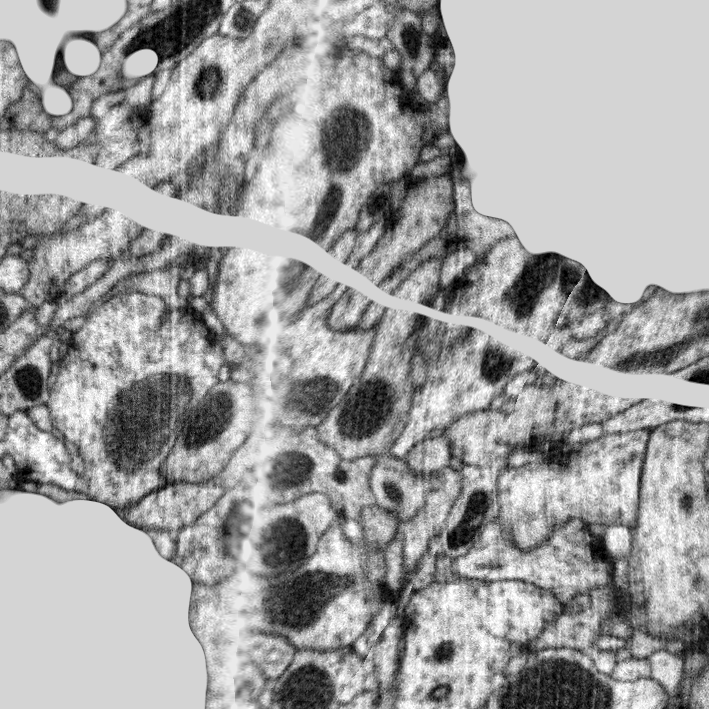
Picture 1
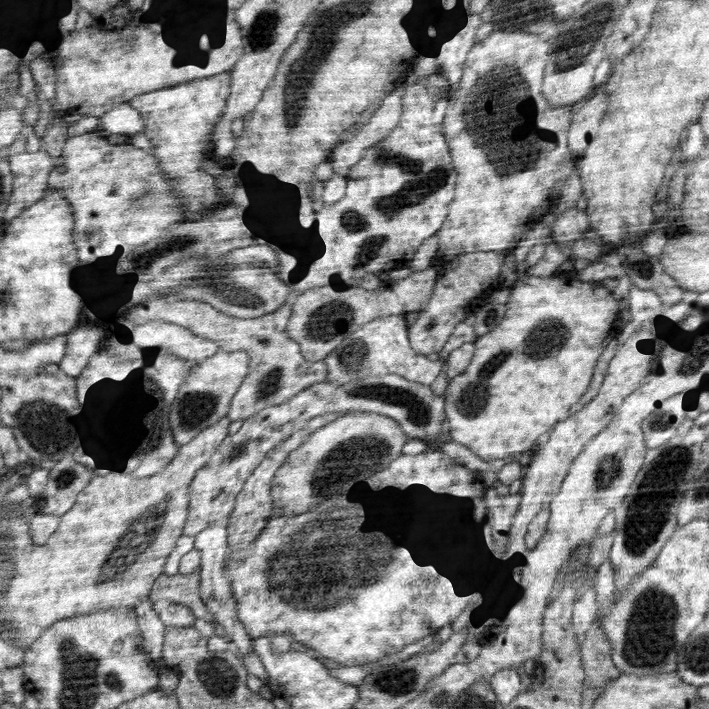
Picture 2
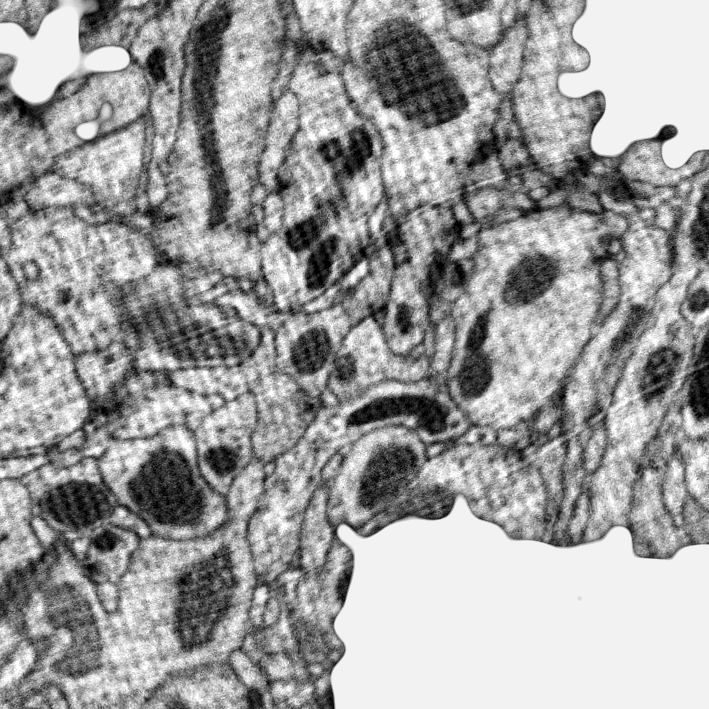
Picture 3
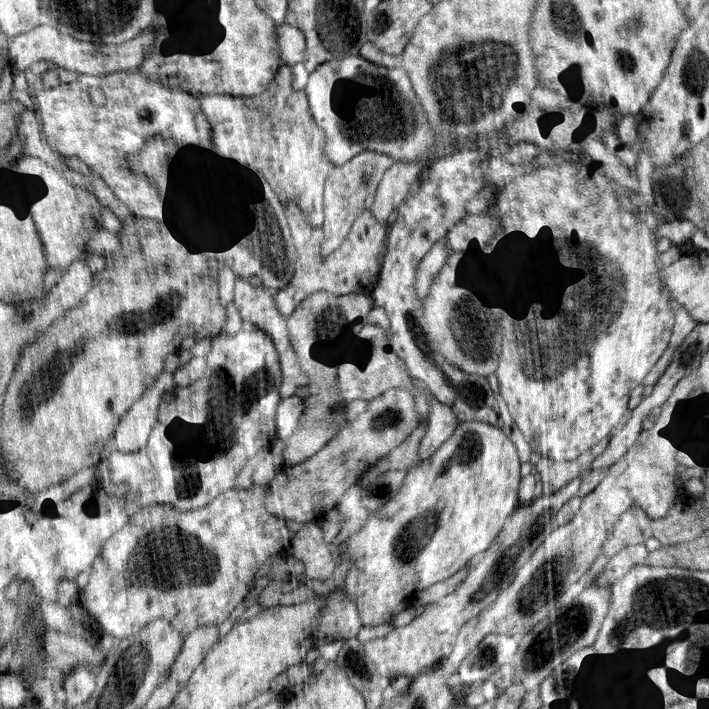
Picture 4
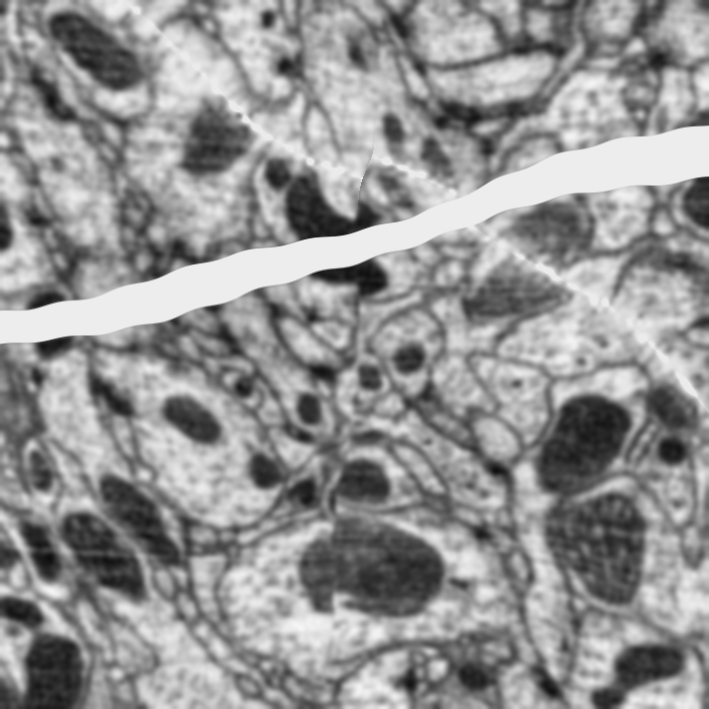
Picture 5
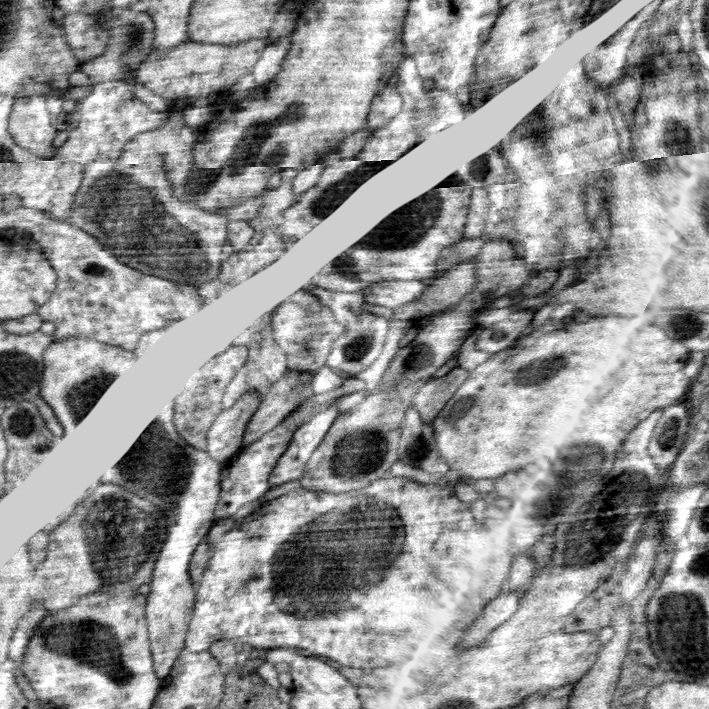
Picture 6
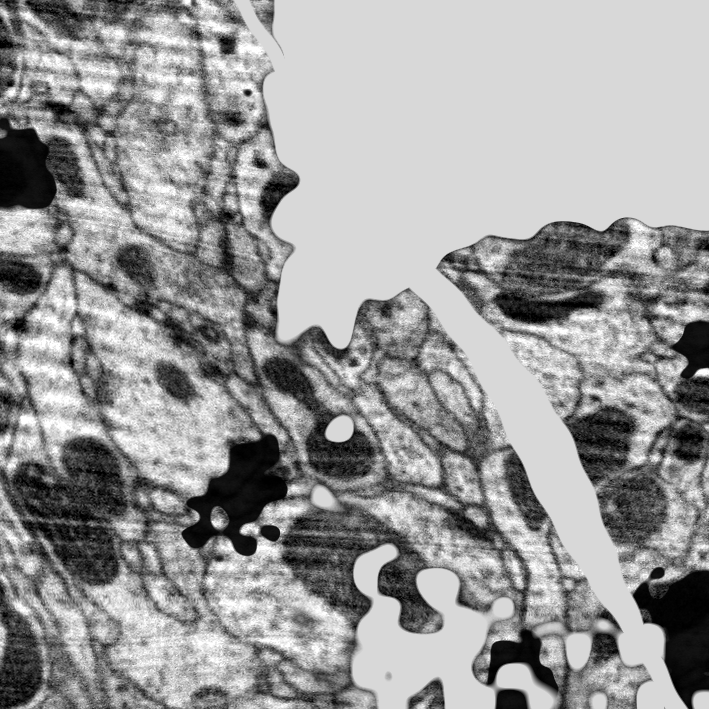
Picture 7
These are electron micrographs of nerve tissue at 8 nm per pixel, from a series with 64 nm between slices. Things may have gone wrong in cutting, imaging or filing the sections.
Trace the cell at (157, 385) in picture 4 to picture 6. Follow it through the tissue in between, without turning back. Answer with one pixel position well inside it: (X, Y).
(385, 106)

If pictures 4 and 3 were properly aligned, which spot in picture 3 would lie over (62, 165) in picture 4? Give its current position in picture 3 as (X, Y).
(74, 195)

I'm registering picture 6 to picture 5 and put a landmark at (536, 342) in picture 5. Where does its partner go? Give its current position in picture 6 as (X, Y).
(151, 307)

